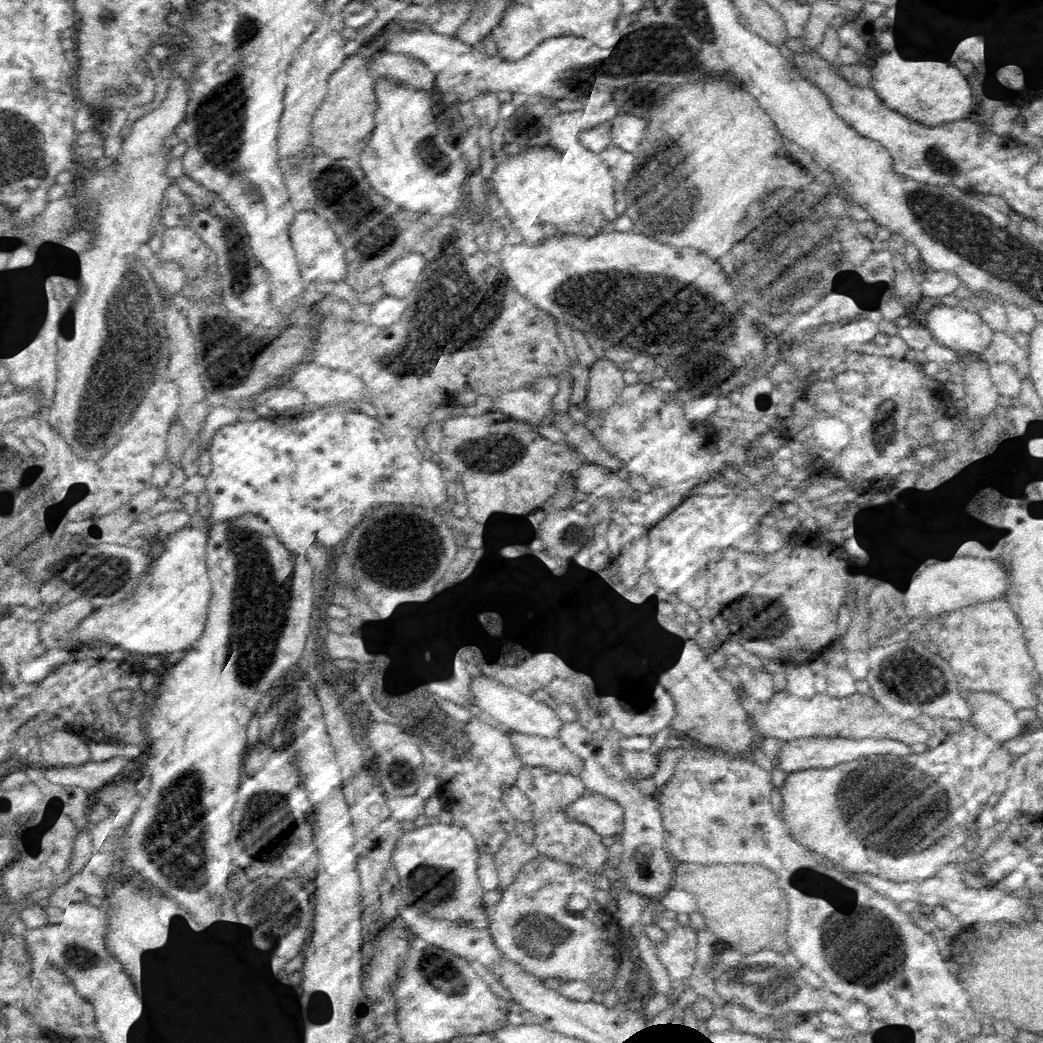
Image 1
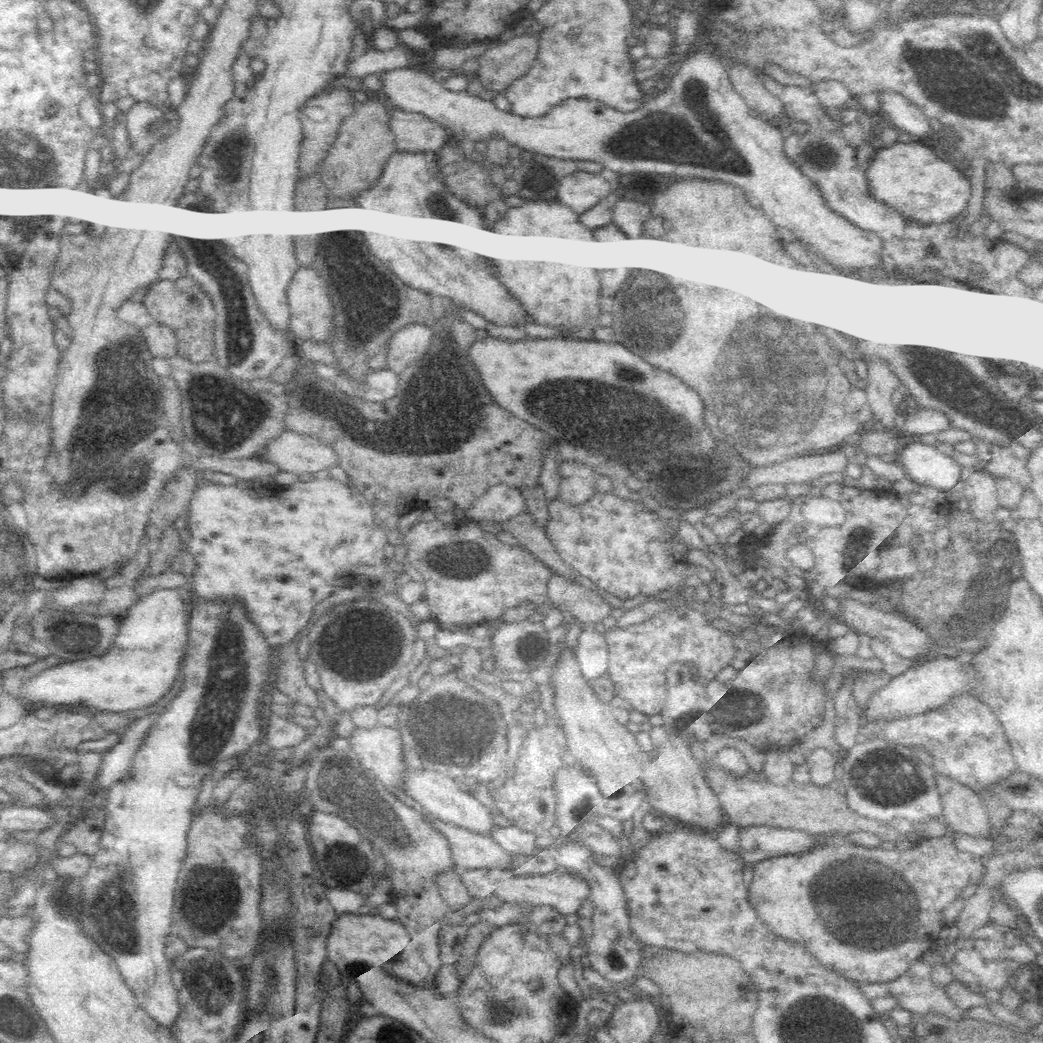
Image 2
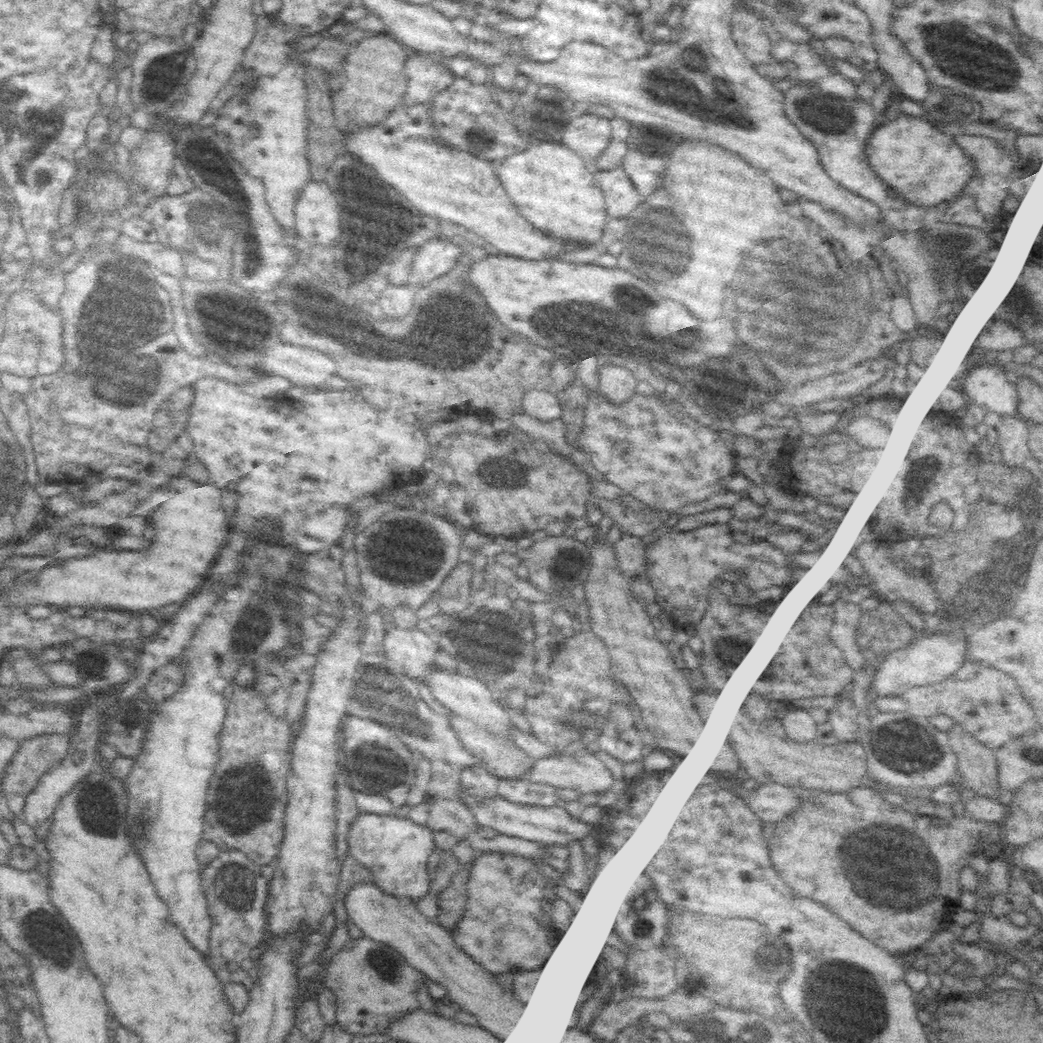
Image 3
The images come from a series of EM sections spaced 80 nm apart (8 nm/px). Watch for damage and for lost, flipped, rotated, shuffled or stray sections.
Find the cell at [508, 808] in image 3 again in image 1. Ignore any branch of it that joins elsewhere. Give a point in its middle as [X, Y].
[607, 816]

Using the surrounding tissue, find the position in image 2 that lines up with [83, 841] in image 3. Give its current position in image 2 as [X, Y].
[49, 927]

